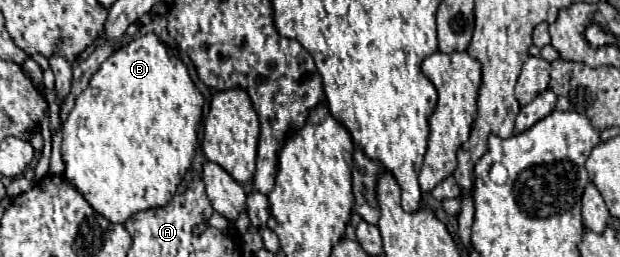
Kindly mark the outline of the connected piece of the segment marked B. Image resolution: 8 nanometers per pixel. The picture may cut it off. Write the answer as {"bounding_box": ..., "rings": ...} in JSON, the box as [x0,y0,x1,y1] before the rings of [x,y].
{"bounding_box":[61,33,203,223],"rings":[[[147,33],[139,39],[133,39],[127,47],[125,45],[119,47],[107,61],[103,61],[99,71],[91,77],[89,87],[75,99],[75,107],[69,113],[69,119],[63,123],[63,145],[61,145],[61,153],[63,153],[63,161],[65,161],[63,175],[65,175],[65,179],[69,179],[69,183],[73,183],[77,187],[77,191],[81,191],[81,195],[89,201],[89,205],[97,213],[101,213],[105,219],[109,219],[111,223],[125,223],[137,211],[163,207],[165,203],[169,203],[169,199],[177,191],[177,185],[181,183],[183,175],[191,167],[191,161],[195,155],[195,143],[197,143],[197,127],[201,121],[201,109],[203,109],[203,95],[191,81],[185,63],[173,53],[173,49],[167,43],[163,43],[155,33]]]}

